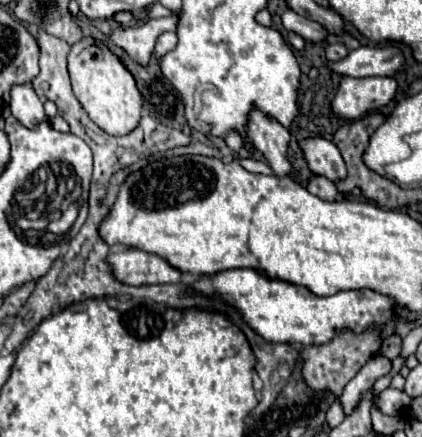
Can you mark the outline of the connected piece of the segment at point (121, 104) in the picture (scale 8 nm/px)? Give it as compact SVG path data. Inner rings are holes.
M84 38L82 42L74 44L68 54L68 72L74 94L96 126L100 126L110 136L128 136L128 132L140 124L142 96L132 74L122 66L122 62L104 44L90 42L94 40Z

